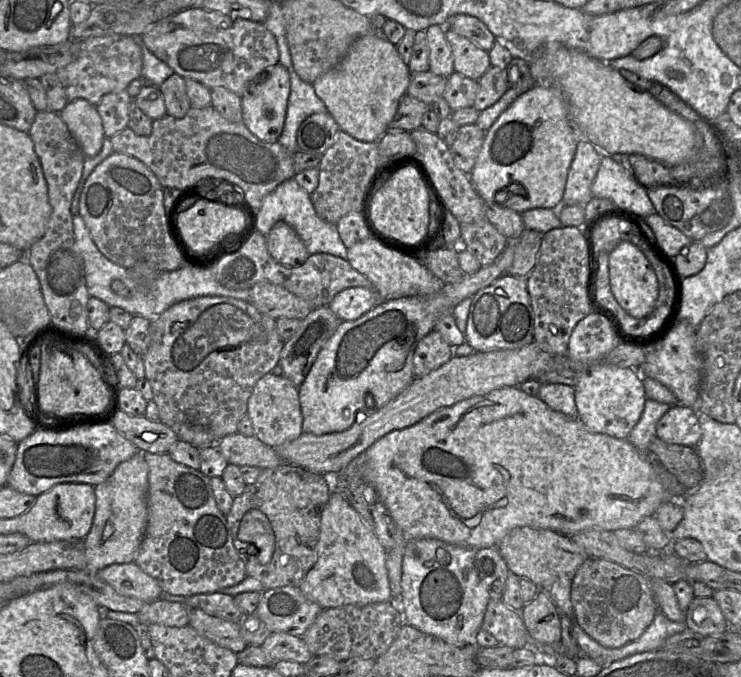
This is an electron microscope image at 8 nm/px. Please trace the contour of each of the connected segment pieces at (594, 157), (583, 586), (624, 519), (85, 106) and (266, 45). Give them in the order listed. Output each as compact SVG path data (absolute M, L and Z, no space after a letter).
M579 140L569 168L563 205L585 205L592 198L591 186L601 163L600 153L587 140Z
M588 557L571 582L574 621L603 647L619 648L636 640L660 612L649 579L608 559Z
M514 386L501 387L484 395L472 396L450 406L444 406L410 427L386 434L363 454L362 477L374 487L406 541L434 538L479 550L498 547L511 530L522 526L549 529L567 536L587 529L615 532L623 528L636 528L642 519L653 516L663 502L672 499L657 477L655 466L659 464L661 463L651 453L640 451L627 439L592 432L578 417L570 417L555 411L539 397L528 395L519 386Z
M84 99L68 102L59 112L85 159L95 157L106 138L96 105Z
M186 8L160 20L148 28L141 37L147 49L166 63L175 74L193 79L209 89L226 88L239 96L244 94L251 81L267 76L269 68L279 62L276 39L262 23L201 8Z

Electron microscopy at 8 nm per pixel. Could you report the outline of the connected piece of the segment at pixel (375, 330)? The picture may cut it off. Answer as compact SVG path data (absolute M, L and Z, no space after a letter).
M509 242L492 265L481 267L474 274L465 274L458 282L446 283L434 294L384 301L354 321L342 321L333 336L320 350L304 382L298 387L303 433L322 436L343 432L362 417L376 413L396 398L415 378L413 356L419 341L434 329L443 315L452 313L455 306L462 300L473 296L499 277L508 274L513 255L514 244Z

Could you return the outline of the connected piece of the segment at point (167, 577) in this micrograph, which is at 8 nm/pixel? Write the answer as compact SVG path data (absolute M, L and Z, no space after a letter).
M143 453L148 465L148 521L135 562L155 578L164 593L180 596L216 593L246 577L225 515L218 509L210 478L174 461L168 453Z

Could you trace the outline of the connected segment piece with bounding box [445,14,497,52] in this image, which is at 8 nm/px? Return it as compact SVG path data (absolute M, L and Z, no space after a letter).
M465 14L454 15L448 19L445 28L469 39L487 52L493 48L497 41L487 26L474 16Z

